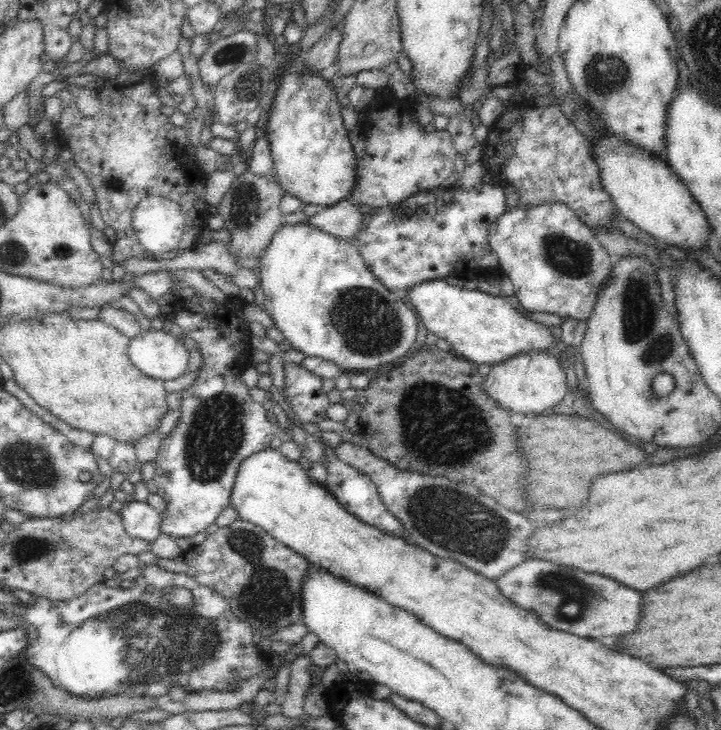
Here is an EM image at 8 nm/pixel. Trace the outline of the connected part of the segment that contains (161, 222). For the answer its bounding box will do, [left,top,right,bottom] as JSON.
[133,196,185,256]

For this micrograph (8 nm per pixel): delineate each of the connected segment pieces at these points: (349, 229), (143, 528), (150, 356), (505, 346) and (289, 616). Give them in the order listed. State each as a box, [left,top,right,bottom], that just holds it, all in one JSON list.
[[307,198,365,242],[120,502,162,542],[128,329,189,381],[406,278,566,366],[156,518,313,628]]

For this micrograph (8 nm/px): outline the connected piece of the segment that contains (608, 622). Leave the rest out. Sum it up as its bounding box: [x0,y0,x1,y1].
[495,557,642,638]

